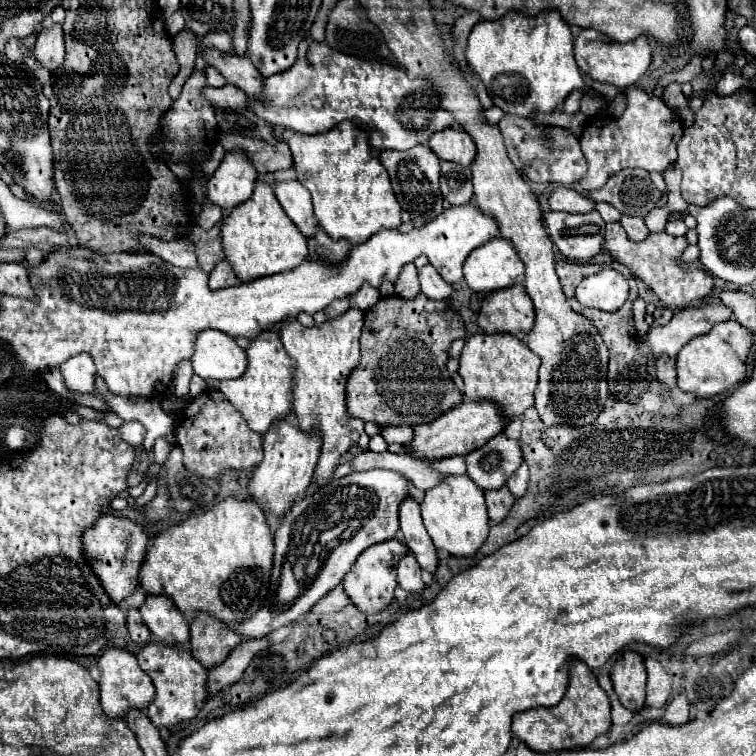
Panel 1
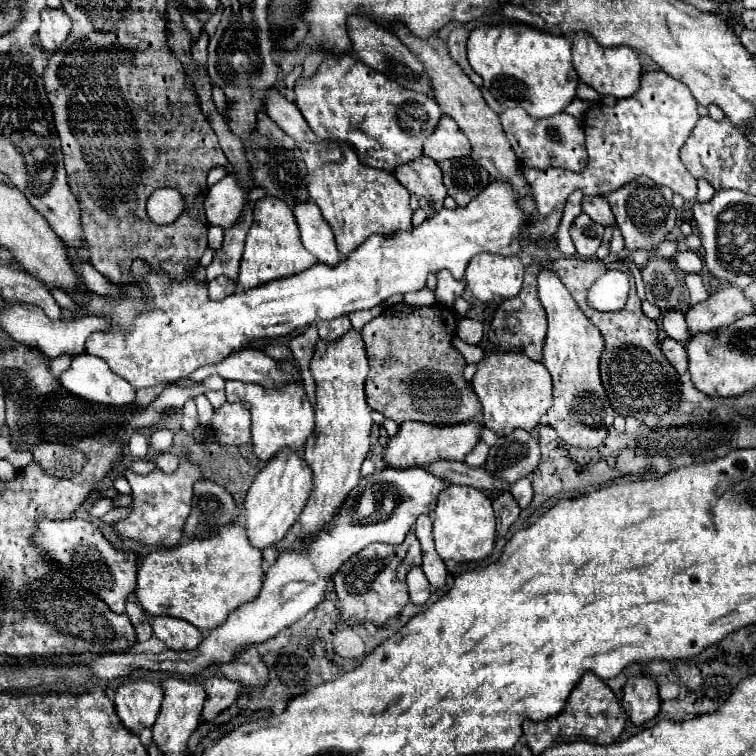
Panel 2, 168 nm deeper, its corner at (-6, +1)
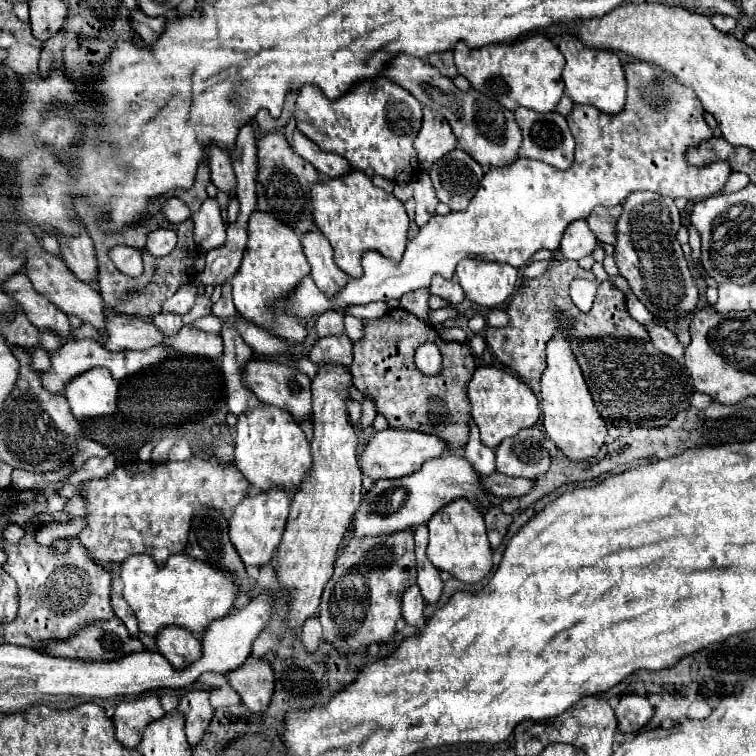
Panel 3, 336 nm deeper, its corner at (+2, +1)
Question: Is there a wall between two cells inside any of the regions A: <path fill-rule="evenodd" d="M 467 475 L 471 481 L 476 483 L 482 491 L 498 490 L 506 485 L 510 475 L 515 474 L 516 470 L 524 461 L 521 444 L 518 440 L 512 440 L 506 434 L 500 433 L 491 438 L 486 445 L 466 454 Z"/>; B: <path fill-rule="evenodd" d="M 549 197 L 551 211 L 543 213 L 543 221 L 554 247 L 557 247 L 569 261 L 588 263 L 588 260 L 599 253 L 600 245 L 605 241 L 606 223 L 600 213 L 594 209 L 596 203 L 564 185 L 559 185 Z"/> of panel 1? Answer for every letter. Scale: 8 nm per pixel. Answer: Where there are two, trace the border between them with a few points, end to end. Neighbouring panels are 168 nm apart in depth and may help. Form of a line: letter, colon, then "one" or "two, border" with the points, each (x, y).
A: one
B: two, border (594, 210), (585, 213), (551, 211)

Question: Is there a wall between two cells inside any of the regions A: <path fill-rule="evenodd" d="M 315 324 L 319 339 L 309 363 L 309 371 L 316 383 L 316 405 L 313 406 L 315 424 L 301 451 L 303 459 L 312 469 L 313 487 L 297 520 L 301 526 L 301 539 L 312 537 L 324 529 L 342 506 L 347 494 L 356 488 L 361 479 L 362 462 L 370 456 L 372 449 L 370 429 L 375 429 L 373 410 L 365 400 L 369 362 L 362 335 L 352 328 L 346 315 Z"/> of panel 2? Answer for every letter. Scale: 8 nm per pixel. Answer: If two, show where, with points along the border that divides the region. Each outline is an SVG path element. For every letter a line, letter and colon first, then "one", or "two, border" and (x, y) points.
A: two, border (352, 328), (333, 340), (326, 341), (323, 338), (319, 338)

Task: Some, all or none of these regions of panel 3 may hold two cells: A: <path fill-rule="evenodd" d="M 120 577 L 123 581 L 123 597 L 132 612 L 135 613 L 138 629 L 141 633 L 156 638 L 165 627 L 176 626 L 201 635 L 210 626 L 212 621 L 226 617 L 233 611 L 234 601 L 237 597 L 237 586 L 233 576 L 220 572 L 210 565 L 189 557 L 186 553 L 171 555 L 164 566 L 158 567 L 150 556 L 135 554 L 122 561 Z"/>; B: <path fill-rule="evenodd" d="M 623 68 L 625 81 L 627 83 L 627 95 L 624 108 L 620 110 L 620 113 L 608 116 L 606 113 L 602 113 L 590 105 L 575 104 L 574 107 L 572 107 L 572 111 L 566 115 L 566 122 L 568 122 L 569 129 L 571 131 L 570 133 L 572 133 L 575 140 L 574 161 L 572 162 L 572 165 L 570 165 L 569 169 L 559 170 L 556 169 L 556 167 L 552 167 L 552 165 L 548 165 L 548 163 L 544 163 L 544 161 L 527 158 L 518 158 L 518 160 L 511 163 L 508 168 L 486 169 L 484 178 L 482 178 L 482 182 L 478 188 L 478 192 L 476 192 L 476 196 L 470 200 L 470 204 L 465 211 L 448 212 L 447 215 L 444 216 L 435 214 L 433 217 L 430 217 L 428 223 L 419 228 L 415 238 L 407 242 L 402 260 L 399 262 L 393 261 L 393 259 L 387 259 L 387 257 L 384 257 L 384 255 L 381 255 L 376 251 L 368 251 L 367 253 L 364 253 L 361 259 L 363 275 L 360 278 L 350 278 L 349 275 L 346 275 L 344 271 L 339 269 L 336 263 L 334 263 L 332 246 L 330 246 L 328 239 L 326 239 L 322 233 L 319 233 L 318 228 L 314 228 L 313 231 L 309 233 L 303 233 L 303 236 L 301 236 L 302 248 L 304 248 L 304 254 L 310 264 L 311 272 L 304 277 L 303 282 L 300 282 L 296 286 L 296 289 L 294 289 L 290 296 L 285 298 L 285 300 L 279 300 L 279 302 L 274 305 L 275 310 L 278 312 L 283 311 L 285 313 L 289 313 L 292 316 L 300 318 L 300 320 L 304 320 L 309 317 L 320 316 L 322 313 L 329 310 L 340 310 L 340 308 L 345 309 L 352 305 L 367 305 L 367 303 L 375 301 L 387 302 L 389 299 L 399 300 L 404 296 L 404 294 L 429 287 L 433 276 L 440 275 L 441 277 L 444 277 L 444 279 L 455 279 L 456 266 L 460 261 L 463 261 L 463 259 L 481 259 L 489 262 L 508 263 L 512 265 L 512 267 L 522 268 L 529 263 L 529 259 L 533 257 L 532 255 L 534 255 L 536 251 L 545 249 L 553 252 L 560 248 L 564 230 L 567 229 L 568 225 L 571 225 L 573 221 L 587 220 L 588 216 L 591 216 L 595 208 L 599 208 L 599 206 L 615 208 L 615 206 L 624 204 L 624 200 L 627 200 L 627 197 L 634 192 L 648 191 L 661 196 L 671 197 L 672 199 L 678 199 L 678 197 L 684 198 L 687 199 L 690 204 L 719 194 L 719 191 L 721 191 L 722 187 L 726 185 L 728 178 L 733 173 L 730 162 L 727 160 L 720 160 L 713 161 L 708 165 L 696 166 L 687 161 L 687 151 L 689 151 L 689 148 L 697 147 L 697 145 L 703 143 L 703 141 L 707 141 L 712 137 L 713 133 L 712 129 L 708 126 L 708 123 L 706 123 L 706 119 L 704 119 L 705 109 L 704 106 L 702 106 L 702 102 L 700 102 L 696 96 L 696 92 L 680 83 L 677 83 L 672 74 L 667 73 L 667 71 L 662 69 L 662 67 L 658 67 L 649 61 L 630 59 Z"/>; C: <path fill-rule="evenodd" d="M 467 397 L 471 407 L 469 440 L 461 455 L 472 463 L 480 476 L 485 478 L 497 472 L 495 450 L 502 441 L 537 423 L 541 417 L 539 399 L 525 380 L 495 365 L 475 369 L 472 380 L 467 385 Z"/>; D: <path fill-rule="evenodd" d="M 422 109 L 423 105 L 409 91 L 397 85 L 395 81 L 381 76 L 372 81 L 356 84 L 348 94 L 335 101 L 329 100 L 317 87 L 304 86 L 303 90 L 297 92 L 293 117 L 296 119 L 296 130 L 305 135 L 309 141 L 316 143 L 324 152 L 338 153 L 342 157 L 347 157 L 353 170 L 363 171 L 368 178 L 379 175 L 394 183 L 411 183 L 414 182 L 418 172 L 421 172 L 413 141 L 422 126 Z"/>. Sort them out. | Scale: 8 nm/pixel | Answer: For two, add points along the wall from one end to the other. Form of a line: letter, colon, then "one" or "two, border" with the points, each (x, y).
A: one
B: two, border (309, 273), (317, 288), (331, 299), (349, 277)
C: two, border (471, 417), (478, 429), (480, 440), (494, 450)
D: one

